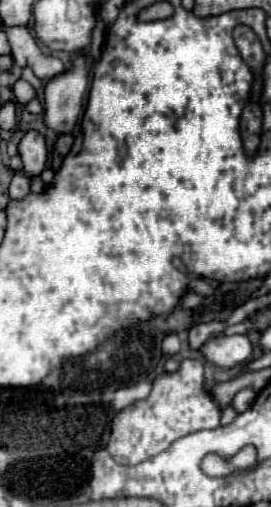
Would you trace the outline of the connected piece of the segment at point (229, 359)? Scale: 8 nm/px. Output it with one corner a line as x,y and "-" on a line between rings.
233,334
233,336
215,336
209,338
201,348
201,356
221,368
233,368
237,364
249,362
251,356
251,342
245,334

